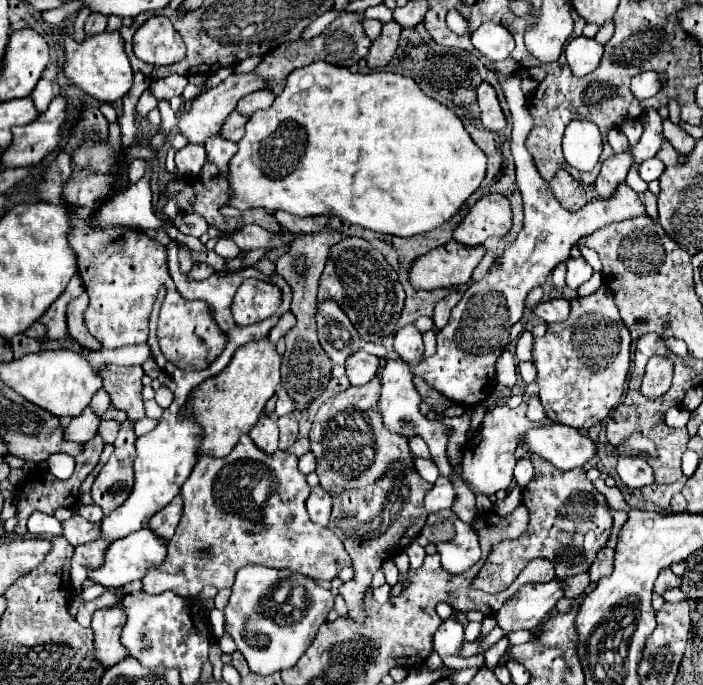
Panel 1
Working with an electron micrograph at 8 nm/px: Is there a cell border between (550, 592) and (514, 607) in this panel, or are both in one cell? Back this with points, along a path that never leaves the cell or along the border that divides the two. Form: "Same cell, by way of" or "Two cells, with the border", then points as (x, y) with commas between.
Same cell, by way of (534, 604)

